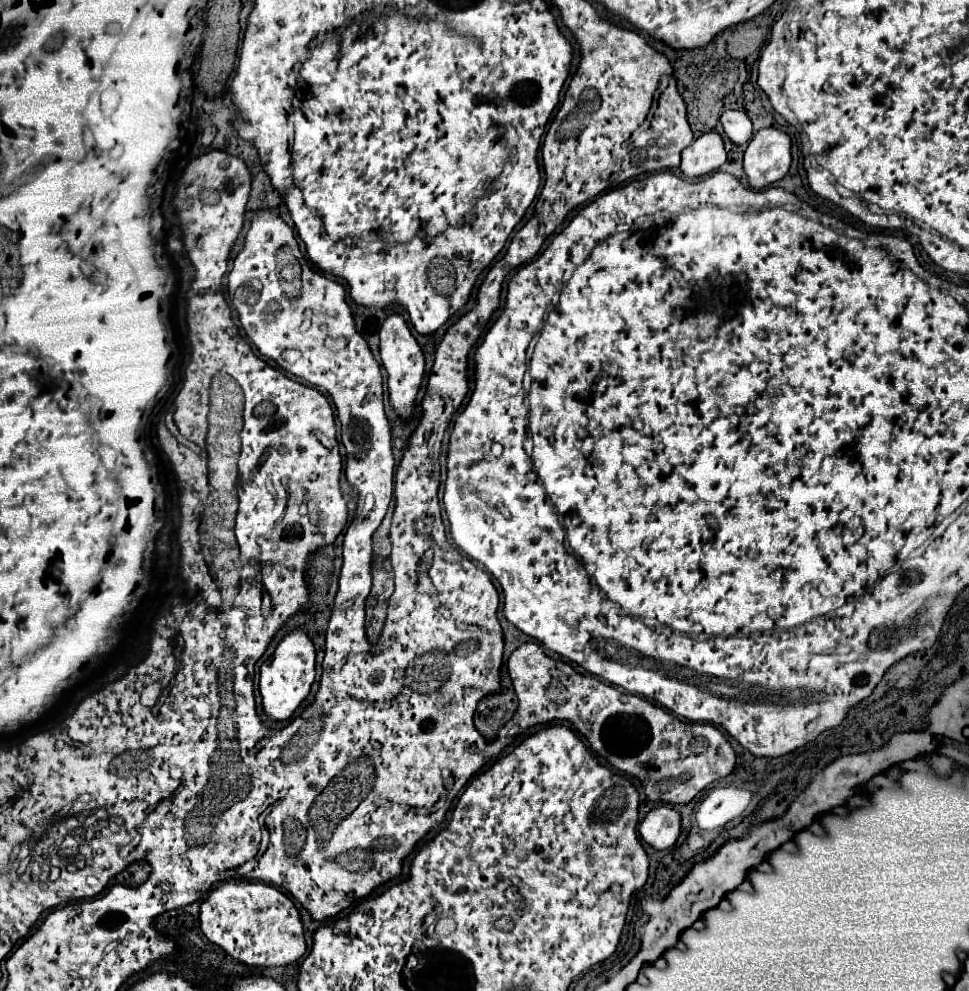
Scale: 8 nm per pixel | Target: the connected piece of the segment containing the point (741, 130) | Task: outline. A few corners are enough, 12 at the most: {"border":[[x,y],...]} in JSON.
{"border":[[724,111],[720,123],[734,145],[752,139],[752,121],[742,111]]}

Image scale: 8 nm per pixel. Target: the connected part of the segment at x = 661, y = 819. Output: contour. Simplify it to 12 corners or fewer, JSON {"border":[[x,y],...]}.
{"border":[[670,805],[652,809],[638,827],[658,851],[680,837],[680,815]]}

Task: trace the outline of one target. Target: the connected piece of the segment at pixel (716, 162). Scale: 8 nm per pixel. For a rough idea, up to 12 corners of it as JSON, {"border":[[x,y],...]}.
{"border":[[700,135],[682,151],[680,169],[698,179],[726,163],[722,137]]}

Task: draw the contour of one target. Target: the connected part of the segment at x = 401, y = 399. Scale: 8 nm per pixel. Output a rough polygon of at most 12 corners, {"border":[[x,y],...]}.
{"border":[[402,315],[380,329],[390,405],[412,421],[424,355]]}

